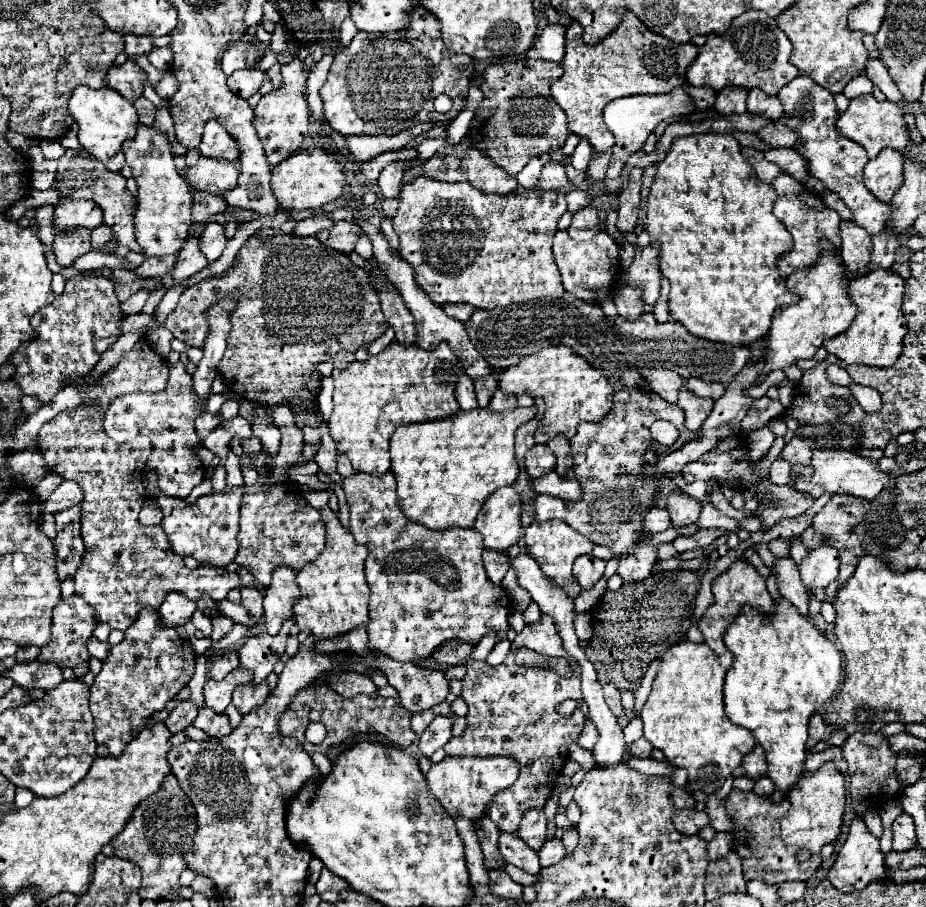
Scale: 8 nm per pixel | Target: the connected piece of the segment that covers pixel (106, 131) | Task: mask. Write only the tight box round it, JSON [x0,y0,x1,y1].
[70,86,138,162]

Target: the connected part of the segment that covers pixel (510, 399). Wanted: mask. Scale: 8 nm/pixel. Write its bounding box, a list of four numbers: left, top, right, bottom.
[488,390,516,410]

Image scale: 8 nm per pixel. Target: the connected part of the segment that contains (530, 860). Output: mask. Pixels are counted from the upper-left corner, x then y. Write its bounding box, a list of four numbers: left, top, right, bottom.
[498,832,540,874]

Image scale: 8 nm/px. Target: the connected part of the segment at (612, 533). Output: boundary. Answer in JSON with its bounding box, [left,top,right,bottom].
[534,386,698,584]

